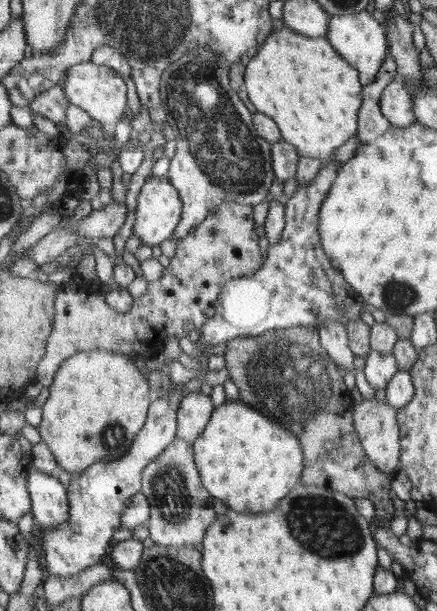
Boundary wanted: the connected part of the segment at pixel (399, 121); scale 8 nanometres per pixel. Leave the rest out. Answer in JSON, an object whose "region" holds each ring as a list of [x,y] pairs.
{"region":[[[401,80],[386,87],[381,98],[382,114],[391,126],[408,127],[417,122],[413,109],[413,97]]]}

